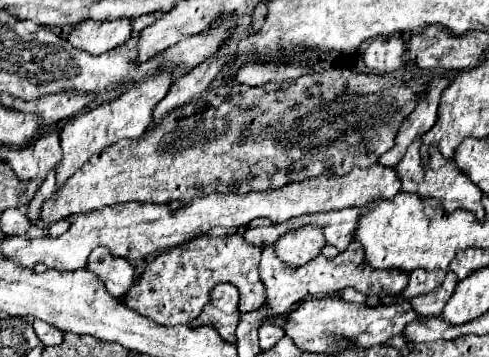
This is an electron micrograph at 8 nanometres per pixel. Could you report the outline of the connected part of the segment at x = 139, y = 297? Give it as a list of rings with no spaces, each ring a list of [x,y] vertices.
[[[237,232],[225,236],[193,238],[185,244],[167,250],[165,254],[159,254],[153,262],[149,262],[141,278],[129,288],[129,292],[119,302],[155,320],[157,324],[189,324],[201,314],[211,290],[221,282],[229,282],[239,288],[239,311],[245,314],[257,310],[265,300],[265,288],[257,272],[261,250],[263,248],[243,242]]]

